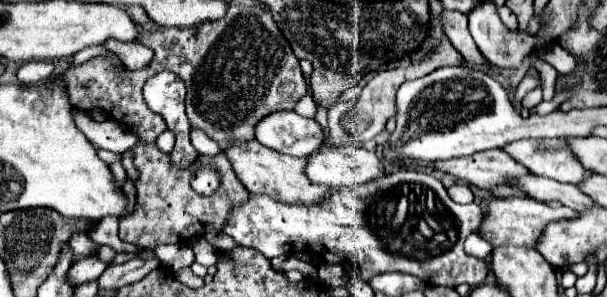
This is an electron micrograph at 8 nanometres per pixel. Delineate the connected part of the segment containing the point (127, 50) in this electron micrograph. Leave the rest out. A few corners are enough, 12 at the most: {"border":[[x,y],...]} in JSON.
{"border":[[109,41],[105,49],[127,67],[145,67],[153,51],[141,43]]}

